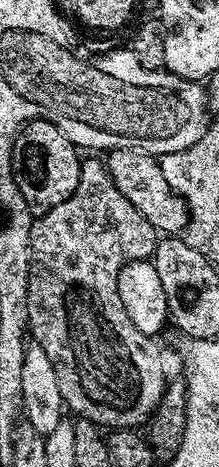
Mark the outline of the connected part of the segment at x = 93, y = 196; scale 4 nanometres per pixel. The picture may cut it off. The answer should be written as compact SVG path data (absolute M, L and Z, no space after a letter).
M88 160L81 161L81 181L75 190L75 194L71 198L67 198L63 202L59 202L59 206L42 211L40 215L33 221L33 229L31 230L31 246L29 247L29 285L27 286L27 310L29 311L29 322L31 332L37 337L38 343L41 343L45 353L49 356L54 364L55 370L58 372L59 390L61 391L64 403L67 405L68 411L77 412L73 414L84 414L86 417L96 417L101 420L123 420L119 422L131 422L127 420L143 420L148 421L150 417L157 411L157 403L164 396L165 386L167 383L167 375L165 376L165 364L161 361L161 352L157 349L157 340L154 337L143 334L135 326L135 322L131 322L131 318L125 309L123 298L119 294L119 286L117 279L121 273L124 264L128 264L131 260L144 260L152 257L157 251L157 241L159 233L157 229L151 226L151 222L147 220L119 192L118 186L109 176L106 168L106 161Z

